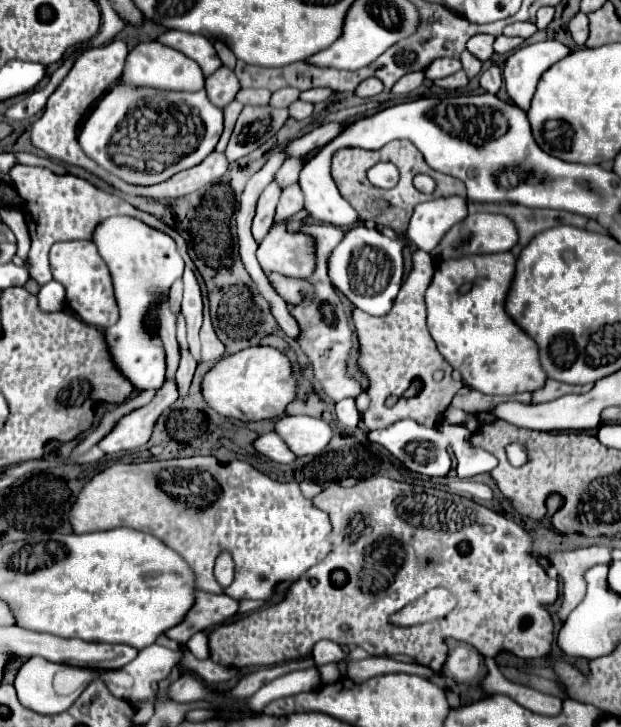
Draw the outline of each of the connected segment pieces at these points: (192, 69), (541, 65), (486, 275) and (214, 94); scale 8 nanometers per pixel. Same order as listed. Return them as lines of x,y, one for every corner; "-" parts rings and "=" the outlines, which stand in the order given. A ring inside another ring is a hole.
158,40
138,44
126,58
124,72
120,76
120,84
136,84
136,86
154,86
160,90
188,90
196,92
204,88
202,68
190,60
186,54
160,44
=
546,40
518,48
506,60
504,68
504,84
512,102
522,110
528,110
540,76
570,52
572,50
558,40
=
510,252
500,254
474,254
474,258
454,258
454,262
436,262
432,282
426,290
426,308
428,308
428,330
438,346
438,352
444,360
462,374
462,380
484,394
502,394
512,396
518,392
534,392
542,388
548,380
546,372
540,366
538,344
520,330
520,326
506,314
506,296
512,286
516,272
516,258
-
472,282
472,290
460,292
460,286
=
220,66
214,74
210,74
206,78
208,98
220,108
230,104
238,90
240,90
240,82
238,82
236,74
234,74
234,70
230,70
226,66

